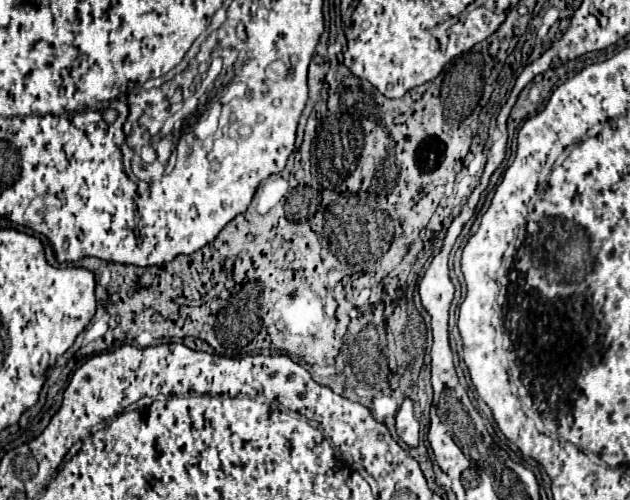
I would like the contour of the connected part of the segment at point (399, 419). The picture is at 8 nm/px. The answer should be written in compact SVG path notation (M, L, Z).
M404 400L398 416L396 416L396 432L402 438L402 442L406 442L410 448L418 446L418 420L414 418L412 412L412 400Z

